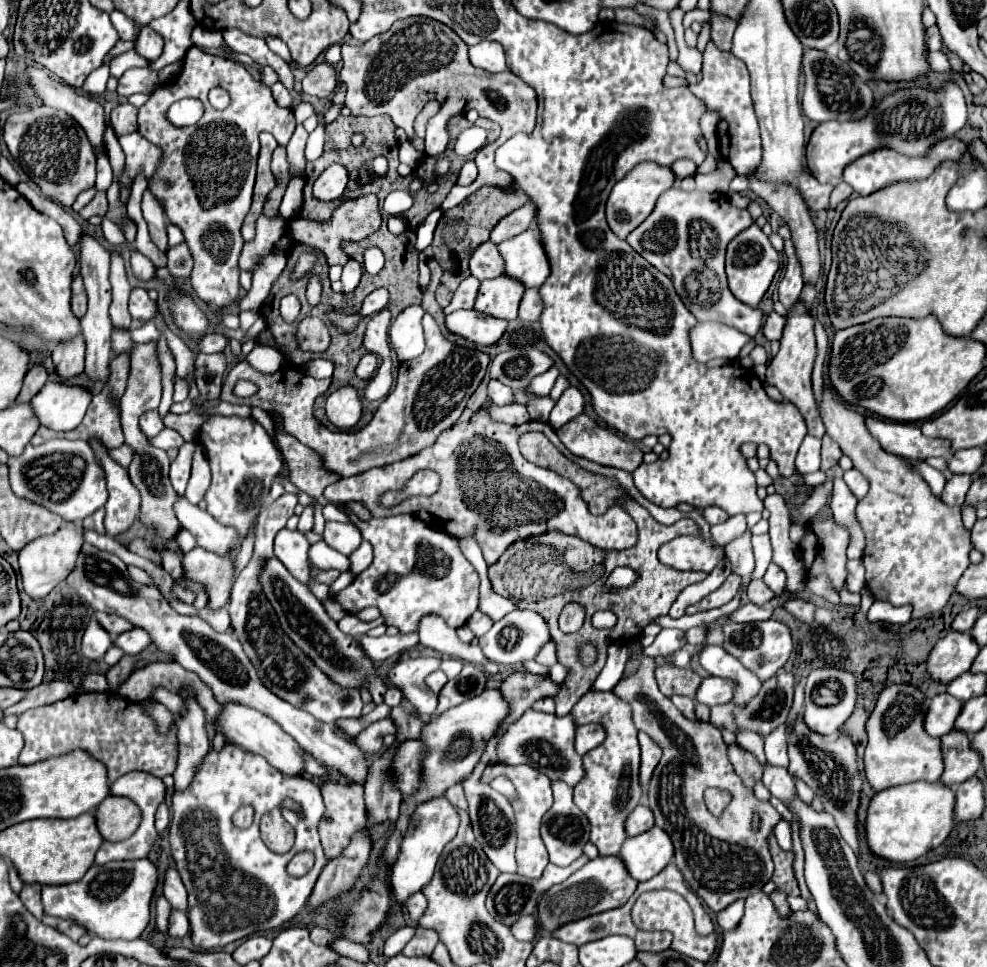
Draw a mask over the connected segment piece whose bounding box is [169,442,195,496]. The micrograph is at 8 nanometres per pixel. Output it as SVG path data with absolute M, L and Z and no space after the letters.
M185 442L185 444L179 448L179 456L171 462L169 478L171 478L173 490L175 490L179 496L185 494L185 486L187 486L189 472L191 472L193 452L195 452L195 444L193 444L193 442Z

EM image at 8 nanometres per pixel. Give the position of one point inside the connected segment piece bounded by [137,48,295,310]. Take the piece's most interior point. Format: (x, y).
(206, 180)

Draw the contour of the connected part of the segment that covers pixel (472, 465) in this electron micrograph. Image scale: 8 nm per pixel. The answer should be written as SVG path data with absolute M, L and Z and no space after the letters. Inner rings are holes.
M487 406L479 408L471 420L467 422L457 422L449 430L441 432L439 438L435 440L433 446L421 450L419 454L405 458L401 462L381 466L381 468L371 468L369 472L355 474L349 478L341 478L339 482L331 484L325 488L325 498L333 504L357 500L363 502L375 518L379 516L391 516L391 514L411 514L417 516L419 520L427 522L427 526L435 530L445 530L447 534L455 538L463 538L475 530L477 542L481 544L483 556L487 564L497 562L497 558L503 554L503 550L523 538L529 538L533 534L543 534L547 530L561 530L563 534L573 534L579 536L581 540L587 540L589 544L601 548L601 550L623 550L635 546L637 540L637 526L633 518L627 516L625 508L621 504L613 504L605 514L593 516L583 498L579 496L577 486L573 486L569 480L559 478L551 470L539 468L531 462L527 462L519 448L517 440L525 430L541 430L545 436L551 438L551 442L559 448L561 454L571 458L575 464L581 468L601 474L607 478L615 478L623 490L627 490L627 496L637 500L641 506L649 508L651 516L661 522L661 524L675 524L681 518L691 518L699 526L699 534L691 536L681 536L671 542L667 542L658 550L659 560L667 565L677 568L677 570L703 570L711 572L717 564L719 558L725 558L723 546L719 546L709 532L709 524L703 520L701 510L693 510L689 514L683 514L675 508L659 508L653 502L647 502L643 496L639 496L639 490L633 486L633 478L625 470L617 468L607 468L597 462L573 456L557 438L555 430L545 424L545 422L527 422L519 426L511 426L505 422L495 422L489 418ZM419 470L433 470L439 474L441 484L439 490L431 496L409 496L397 506L383 508L381 498L385 492L391 490L403 490L407 480L411 480Z

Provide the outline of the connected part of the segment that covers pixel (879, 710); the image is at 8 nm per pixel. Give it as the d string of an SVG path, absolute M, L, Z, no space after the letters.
M893 684L883 688L883 692L877 698L877 706L873 714L867 720L867 748L865 748L865 778L875 790L887 790L891 786L901 786L917 780L937 782L939 774L943 774L943 756L939 754L939 738L931 738L923 730L923 718L927 714L925 708L925 694L919 686L911 684Z

